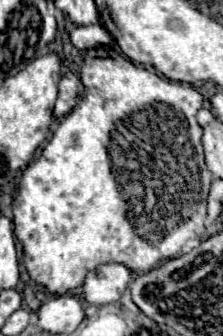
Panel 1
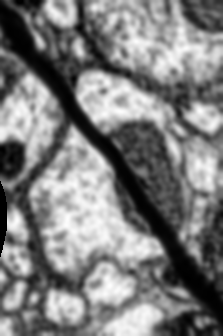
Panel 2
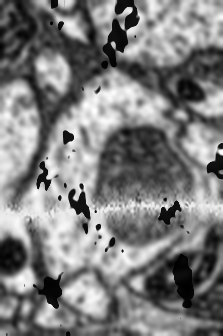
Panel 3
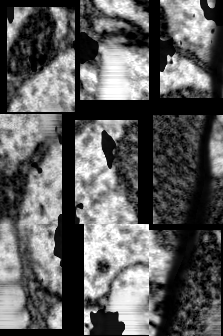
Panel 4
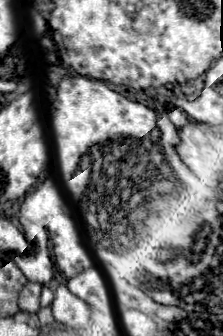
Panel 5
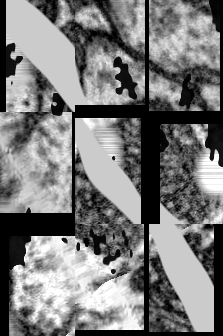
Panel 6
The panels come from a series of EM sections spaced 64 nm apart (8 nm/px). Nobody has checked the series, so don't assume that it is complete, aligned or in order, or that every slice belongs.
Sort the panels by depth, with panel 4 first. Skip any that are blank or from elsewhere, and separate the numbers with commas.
4, 1, 6, 2, 5, 3

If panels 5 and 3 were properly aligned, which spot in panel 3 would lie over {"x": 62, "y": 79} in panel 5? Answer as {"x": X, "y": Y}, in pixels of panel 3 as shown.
{"x": 93, "y": 62}

